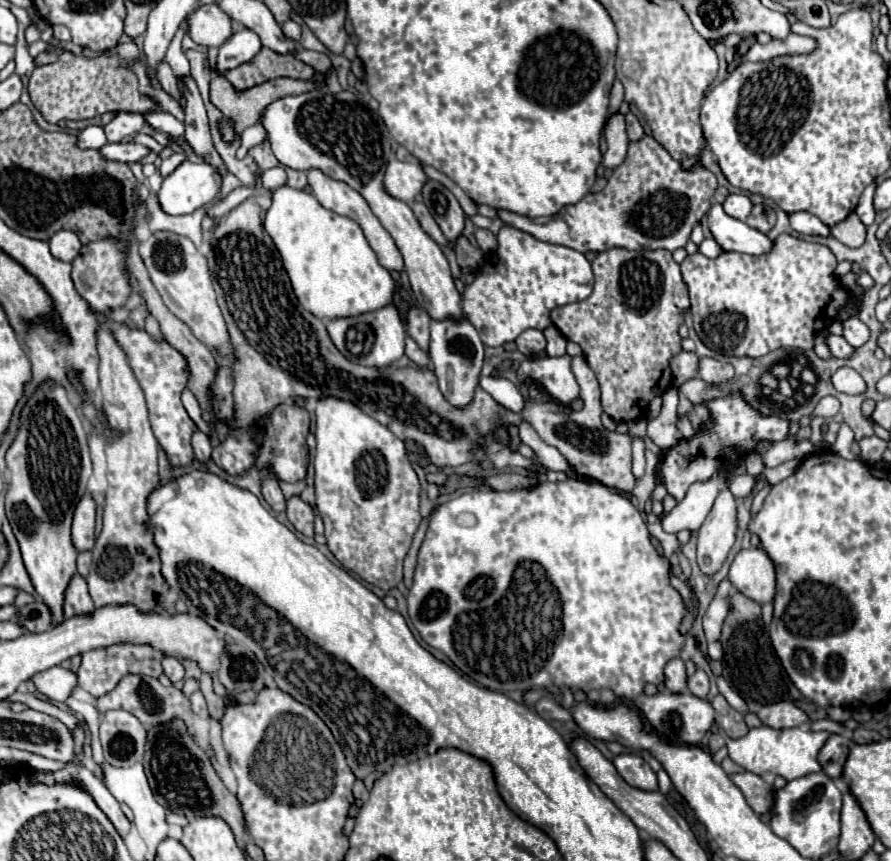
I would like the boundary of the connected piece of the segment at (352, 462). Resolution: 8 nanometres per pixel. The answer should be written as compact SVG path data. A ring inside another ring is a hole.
M331 396L315 404L317 414L317 452L315 452L315 510L323 518L327 546L343 568L355 572L361 580L389 592L403 580L403 558L411 546L413 534L421 522L419 494L421 484L411 468L403 440L383 428L375 418L359 412L355 404Z

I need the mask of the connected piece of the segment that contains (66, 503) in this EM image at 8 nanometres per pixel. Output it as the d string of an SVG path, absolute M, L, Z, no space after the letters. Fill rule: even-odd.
M45 380L37 386L21 410L19 432L5 458L11 470L5 500L7 518L19 540L31 582L51 608L53 624L59 624L63 620L63 592L75 574L77 560L71 542L71 518L91 476L85 420L61 384Z

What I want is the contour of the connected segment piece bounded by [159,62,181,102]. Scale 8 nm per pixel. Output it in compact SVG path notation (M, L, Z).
M163 62L161 66L159 66L159 82L161 82L161 88L173 98L173 100L181 100L181 90L179 90L179 86L177 86L177 78L175 78L175 74L173 74L173 70L171 70L171 66L167 64L167 62Z

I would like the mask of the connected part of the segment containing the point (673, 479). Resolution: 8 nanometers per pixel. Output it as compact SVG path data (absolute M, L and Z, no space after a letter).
M739 394L717 398L707 404L713 412L713 426L699 428L699 434L693 438L683 438L671 450L665 452L663 464L659 468L659 476L667 486L667 492L675 500L683 500L687 488L697 480L709 480L723 464L735 462L739 456L737 452L749 452L759 440L785 440L789 422L779 420L777 416L759 416Z

